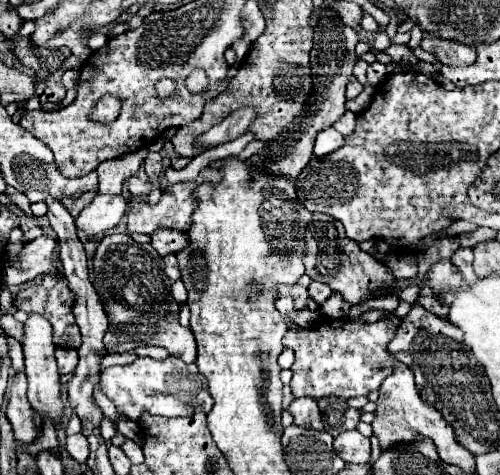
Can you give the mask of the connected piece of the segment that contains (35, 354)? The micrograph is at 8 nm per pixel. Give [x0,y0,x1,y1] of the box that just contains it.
[22,313,62,423]

